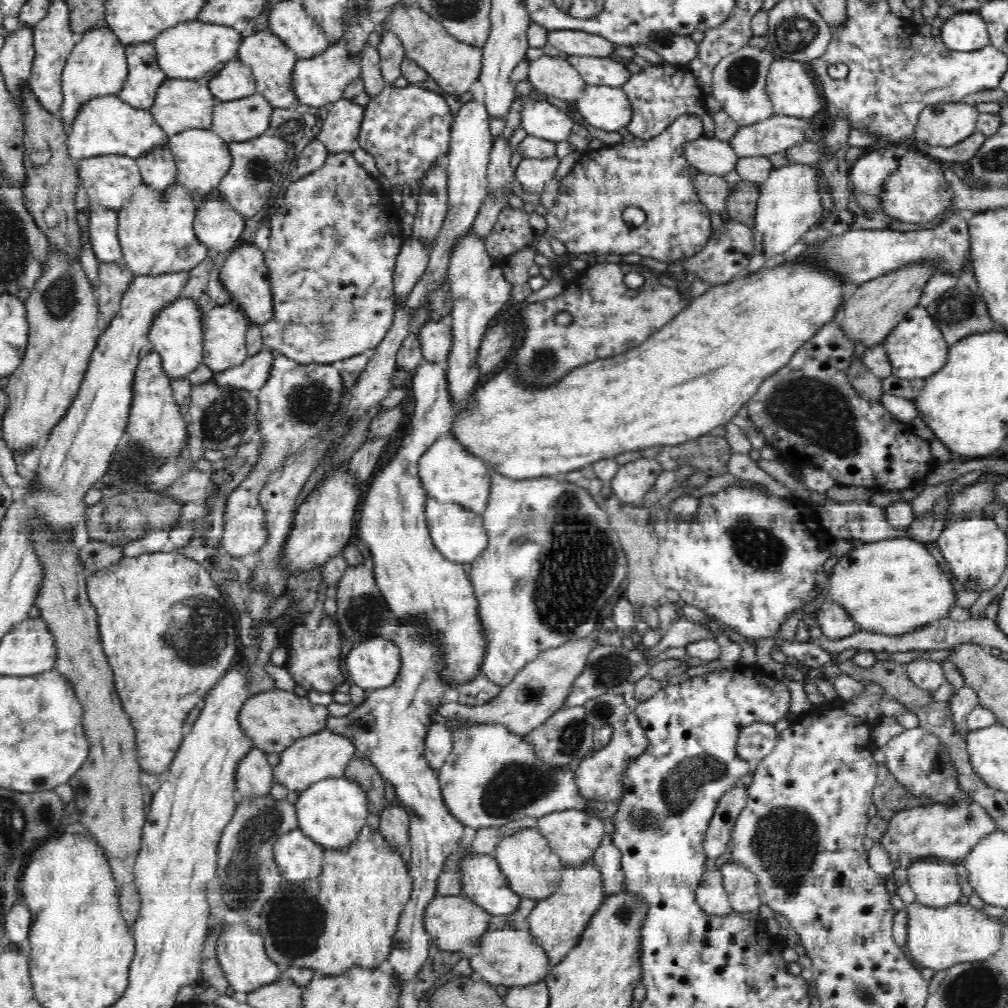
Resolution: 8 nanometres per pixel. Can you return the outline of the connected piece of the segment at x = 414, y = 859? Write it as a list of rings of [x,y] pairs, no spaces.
[[[398,624],[398,628],[394,632],[393,642],[400,647],[401,651],[401,669],[398,671],[397,680],[386,688],[368,692],[367,697],[357,707],[351,708],[348,715],[342,717],[329,715],[326,722],[327,729],[330,732],[350,740],[354,745],[357,758],[367,758],[368,761],[372,761],[372,765],[378,770],[380,777],[390,786],[395,787],[396,799],[400,801],[400,805],[403,806],[409,816],[408,849],[411,856],[409,874],[413,877],[413,889],[410,901],[406,904],[400,920],[398,920],[398,926],[392,940],[392,950],[388,956],[388,962],[390,962],[394,973],[400,975],[400,979],[402,979],[402,987],[405,985],[408,988],[408,984],[412,984],[418,970],[424,966],[432,945],[430,937],[426,934],[426,929],[423,928],[421,916],[426,911],[427,904],[436,897],[437,880],[444,871],[446,858],[454,850],[458,850],[459,843],[462,838],[465,838],[468,831],[465,824],[454,817],[452,812],[448,811],[438,781],[439,772],[428,767],[428,761],[423,755],[428,728],[434,723],[434,719],[430,719],[430,716],[437,714],[438,706],[442,706],[443,702],[453,697],[453,691],[449,686],[445,686],[437,678],[437,672],[443,663],[441,662],[441,650],[435,642],[431,642],[425,636],[425,630],[419,628],[417,624],[404,624],[404,626]]]

